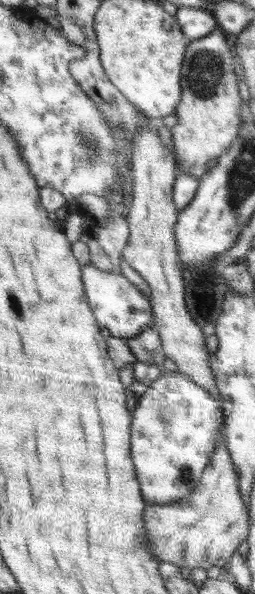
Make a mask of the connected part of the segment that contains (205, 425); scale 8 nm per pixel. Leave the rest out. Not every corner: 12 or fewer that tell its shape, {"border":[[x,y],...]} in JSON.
{"border":[[179,371],[138,396],[146,505],[182,504],[219,443],[222,404]]}

